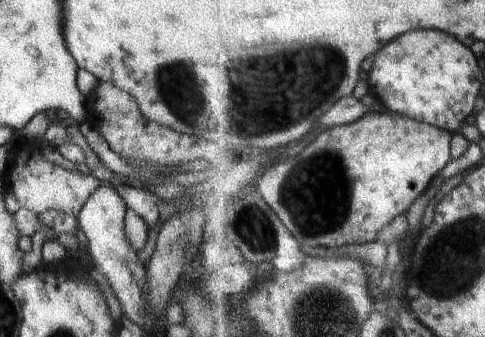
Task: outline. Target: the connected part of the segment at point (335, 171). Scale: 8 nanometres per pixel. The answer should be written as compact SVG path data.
M369 112L350 125L325 130L317 140L287 164L275 166L271 172L255 179L255 189L262 192L283 224L303 245L337 249L349 245L364 245L379 240L381 230L395 218L407 214L413 203L432 185L433 179L454 159L454 133L441 127L405 116Z

